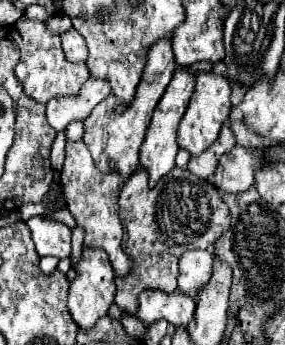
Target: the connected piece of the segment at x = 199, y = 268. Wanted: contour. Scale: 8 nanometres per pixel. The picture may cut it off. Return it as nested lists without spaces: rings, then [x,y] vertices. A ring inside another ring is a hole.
[[[189,250],[179,256],[179,276],[177,284],[183,294],[195,296],[209,278],[213,268],[213,254],[209,250]]]

